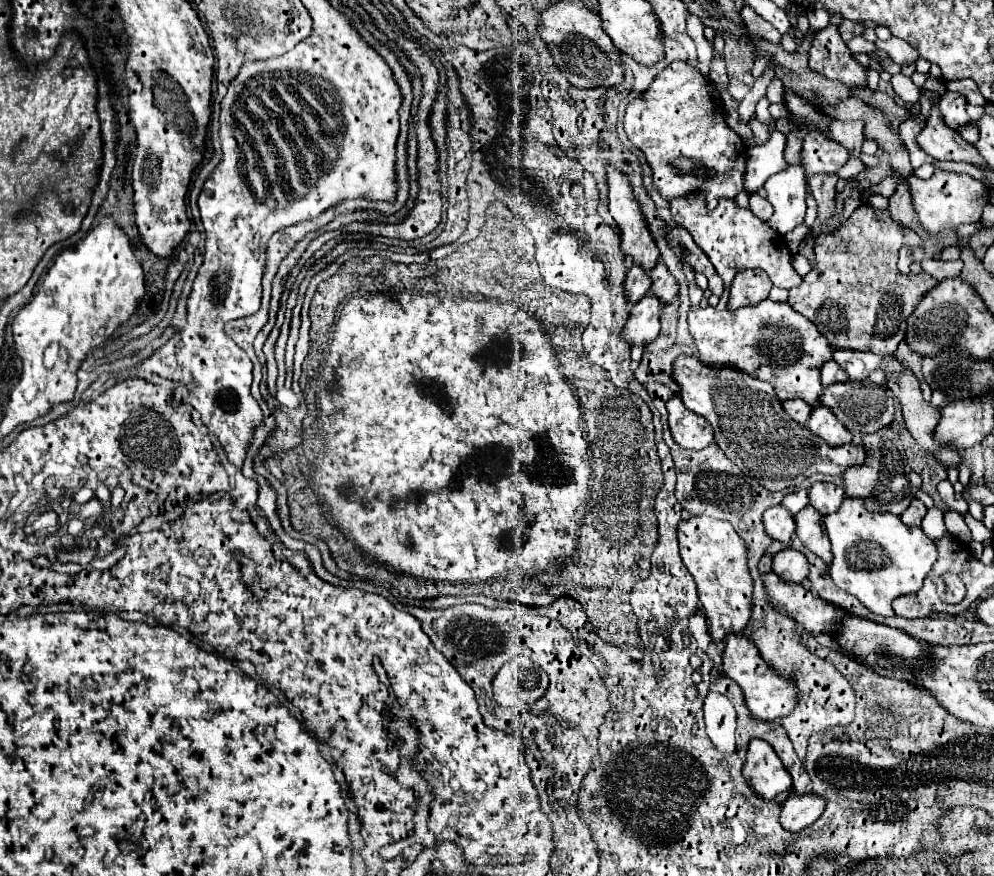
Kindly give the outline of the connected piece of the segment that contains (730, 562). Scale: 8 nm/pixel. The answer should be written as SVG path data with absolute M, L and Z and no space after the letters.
M690 517L678 525L678 541L680 555L698 585L698 597L704 607L704 615L708 619L708 633L714 641L724 641L732 633L740 633L750 619L750 597L752 597L752 577L748 573L746 563L746 543L734 531L728 521L712 519L712 517Z

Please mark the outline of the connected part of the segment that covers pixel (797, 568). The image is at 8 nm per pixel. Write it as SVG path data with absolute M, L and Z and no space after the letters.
M788 547L772 555L772 571L788 583L802 583L808 577L808 561L804 553Z

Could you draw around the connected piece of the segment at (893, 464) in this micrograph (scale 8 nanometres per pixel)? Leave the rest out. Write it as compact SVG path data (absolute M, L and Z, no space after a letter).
M884 427L872 435L862 435L862 445L868 453L866 461L864 465L850 467L844 473L844 495L850 499L862 499L868 511L888 511L900 515L914 499L914 491L920 489L920 475L906 463L904 447L890 427Z

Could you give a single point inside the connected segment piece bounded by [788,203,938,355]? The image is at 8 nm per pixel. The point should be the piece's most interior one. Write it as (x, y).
(855, 295)

